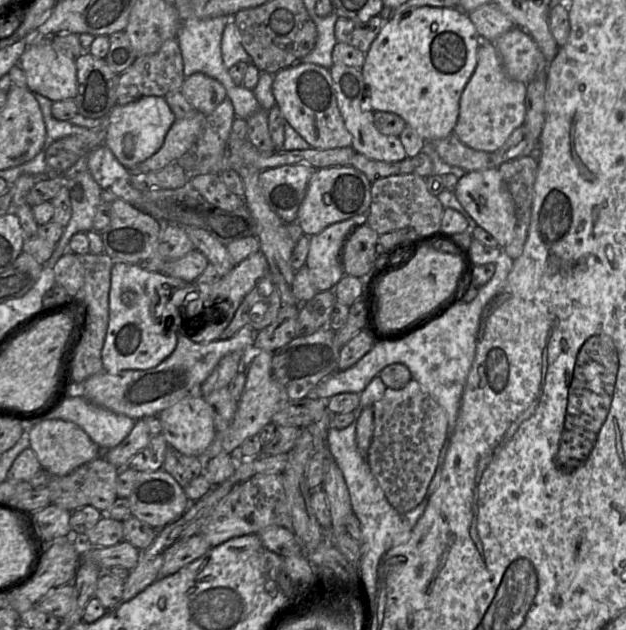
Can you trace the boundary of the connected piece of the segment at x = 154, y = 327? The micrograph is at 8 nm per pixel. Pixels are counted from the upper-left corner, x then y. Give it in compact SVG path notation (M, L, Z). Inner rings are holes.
M260 250L213 284L185 281L130 263L114 263L109 292L109 323L101 353L104 370L116 374L122 370L154 368L173 353L179 335L187 336L195 343L219 339L244 297L267 272L269 265Z

